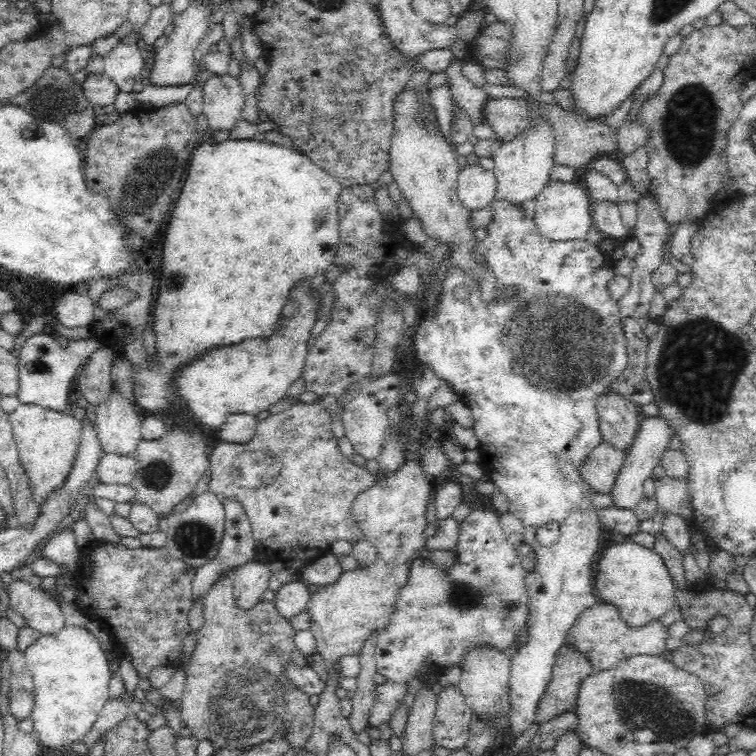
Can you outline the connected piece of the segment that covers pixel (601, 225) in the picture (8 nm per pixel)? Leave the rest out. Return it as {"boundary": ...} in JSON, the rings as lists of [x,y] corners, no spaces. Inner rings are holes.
{"boundary":[[[596,201],[591,204],[592,222],[609,240],[618,240],[629,235],[629,228],[624,225],[624,219],[617,201]]]}

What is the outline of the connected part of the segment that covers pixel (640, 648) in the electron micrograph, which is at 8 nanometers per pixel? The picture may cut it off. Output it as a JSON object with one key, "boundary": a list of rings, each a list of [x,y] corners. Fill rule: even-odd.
{"boundary":[[[598,602],[580,614],[574,626],[570,628],[565,642],[572,643],[578,651],[582,651],[592,661],[592,665],[601,671],[608,670],[617,662],[637,654],[666,657],[670,652],[666,649],[668,636],[668,627],[658,619],[641,627],[632,627],[624,621],[616,605]]]}

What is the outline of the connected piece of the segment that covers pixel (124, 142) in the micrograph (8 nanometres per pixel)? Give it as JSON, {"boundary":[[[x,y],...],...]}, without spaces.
{"boundary":[[[174,102],[150,109],[141,106],[129,109],[112,124],[95,125],[89,133],[84,166],[86,183],[96,191],[102,189],[108,193],[112,209],[132,232],[138,232],[138,236],[144,238],[152,238],[158,232],[164,216],[170,212],[174,198],[180,194],[192,153],[209,136],[208,131],[196,121],[185,102]]]}

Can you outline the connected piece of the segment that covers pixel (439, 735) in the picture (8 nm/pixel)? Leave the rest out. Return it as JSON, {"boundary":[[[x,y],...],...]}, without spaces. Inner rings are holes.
{"boundary":[[[444,687],[437,697],[437,712],[432,724],[432,735],[437,746],[456,750],[463,748],[469,737],[469,728],[474,715],[466,706],[457,687]]]}

